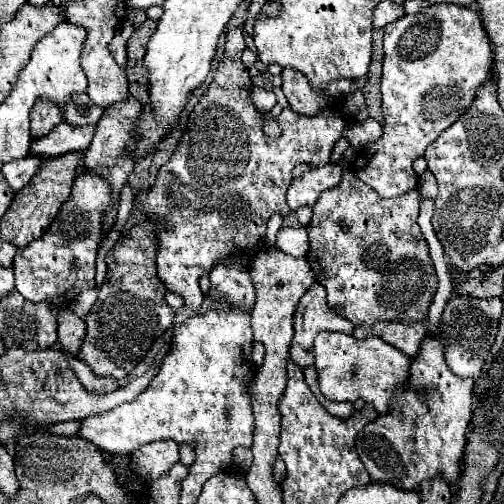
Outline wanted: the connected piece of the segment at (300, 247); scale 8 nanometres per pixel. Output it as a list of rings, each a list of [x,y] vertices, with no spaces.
[[[282,228],[276,236],[276,248],[294,258],[306,258],[310,248],[306,228]]]

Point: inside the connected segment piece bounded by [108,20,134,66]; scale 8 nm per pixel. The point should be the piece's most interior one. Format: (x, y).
(117, 47)

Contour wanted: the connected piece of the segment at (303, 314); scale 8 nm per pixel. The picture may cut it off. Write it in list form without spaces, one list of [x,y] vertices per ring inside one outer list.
[[[314,282],[304,298],[300,298],[294,314],[294,338],[290,344],[290,360],[300,368],[308,368],[314,364],[312,342],[318,332],[342,332],[352,334],[354,324],[336,314],[326,304],[326,290],[318,282]]]

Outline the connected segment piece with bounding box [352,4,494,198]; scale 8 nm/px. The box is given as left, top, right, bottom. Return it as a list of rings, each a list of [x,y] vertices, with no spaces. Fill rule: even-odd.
[[[438,4],[428,6],[418,14],[404,14],[400,20],[384,26],[384,70],[382,70],[382,136],[368,144],[352,164],[352,172],[358,180],[374,188],[382,198],[396,198],[418,186],[418,176],[412,170],[412,162],[424,154],[450,124],[472,104],[478,86],[488,78],[492,70],[492,48],[476,10],[466,6]]]

